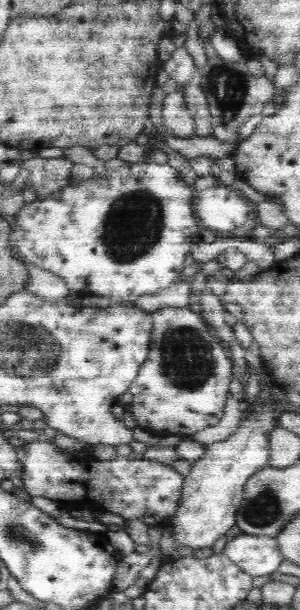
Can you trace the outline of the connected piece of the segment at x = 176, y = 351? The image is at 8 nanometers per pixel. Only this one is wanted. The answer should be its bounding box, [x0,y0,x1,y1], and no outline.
[127,307,237,438]

